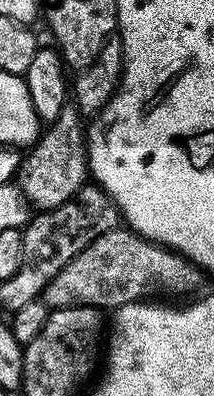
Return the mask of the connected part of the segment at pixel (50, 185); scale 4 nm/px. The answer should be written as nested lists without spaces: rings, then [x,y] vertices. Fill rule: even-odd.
[[[66,104],[60,119],[53,121],[38,144],[23,156],[16,184],[35,210],[57,211],[71,204],[87,188],[90,177],[88,133],[82,124],[84,118],[77,104]]]

